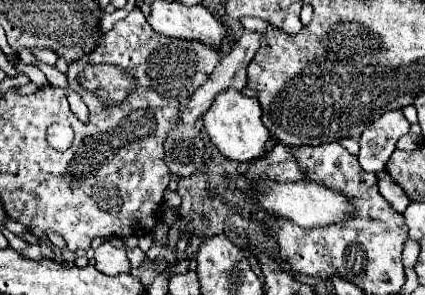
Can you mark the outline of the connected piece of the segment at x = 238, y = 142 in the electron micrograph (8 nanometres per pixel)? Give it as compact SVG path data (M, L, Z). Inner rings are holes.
M229 88L215 98L213 106L203 114L203 122L211 142L223 156L235 162L255 162L267 154L267 142L271 140L271 134L261 122L261 106L257 98L247 98Z

